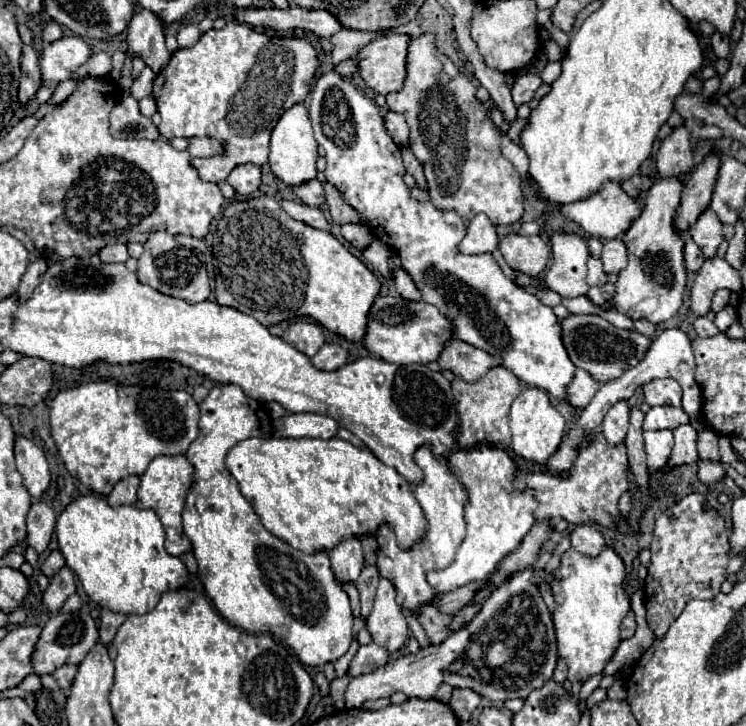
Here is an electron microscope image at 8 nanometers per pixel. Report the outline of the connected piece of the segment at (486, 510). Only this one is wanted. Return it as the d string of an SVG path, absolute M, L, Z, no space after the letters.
M479 445L475 449L457 449L447 459L453 475L467 491L467 505L465 505L465 521L467 521L467 535L457 549L455 561L439 571L427 573L427 583L439 593L451 593L471 581L483 581L497 563L509 555L521 539L529 533L535 523L533 509L537 501L533 493L517 493L513 491L511 477L515 475L515 461L509 457L507 451Z

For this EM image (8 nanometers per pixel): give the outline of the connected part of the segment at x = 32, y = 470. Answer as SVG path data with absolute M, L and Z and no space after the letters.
M17 437L15 461L17 461L17 471L23 475L23 483L29 495L41 499L51 483L51 471L43 451L33 441L25 437Z

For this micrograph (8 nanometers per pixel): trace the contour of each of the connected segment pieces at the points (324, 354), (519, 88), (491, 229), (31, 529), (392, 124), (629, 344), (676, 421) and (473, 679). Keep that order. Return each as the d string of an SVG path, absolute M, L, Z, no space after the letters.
M325 343L311 363L323 371L335 371L347 363L347 351L337 343Z
M525 73L525 75L521 75L521 77L515 81L513 89L511 89L515 105L529 103L529 101L533 99L533 93L537 91L539 85L543 85L543 79L541 79L539 75L533 75L533 73Z
M477 213L467 229L465 239L461 241L461 251L467 255L473 253L493 253L497 249L497 231L495 225L489 221L489 217L485 213Z
M35 501L27 515L27 543L37 553L43 553L55 529L55 513L43 501Z
M389 111L385 115L385 127L387 127L387 133L391 135L391 139L399 147L409 147L409 125L401 113Z
M569 315L561 321L563 331L563 343L565 349L575 363L575 367L585 369L595 381L609 383L615 381L619 375L623 375L627 369L635 367L651 347L651 339L629 329L617 329L609 321L597 317L597 315Z
M661 405L661 407L651 407L649 413L645 415L643 429L675 429L681 423L687 423L689 417L681 407L673 405Z
M541 557L535 567L511 575L509 581L491 593L467 627L455 631L443 643L429 647L429 655L427 647L423 647L415 655L397 657L373 673L353 677L345 691L347 707L361 707L363 701L389 697L395 691L403 691L407 697L433 699L441 683L471 689L491 701L525 699L533 689L543 687L555 671L557 641L551 613L531 579L537 569L545 567L545 559Z

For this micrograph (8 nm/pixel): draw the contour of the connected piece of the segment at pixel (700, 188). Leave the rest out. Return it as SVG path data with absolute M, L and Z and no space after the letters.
M711 153L693 171L693 175L689 175L689 179L685 179L683 191L681 191L681 203L679 203L675 219L673 219L675 231L687 233L689 227L699 219L699 215L709 207L719 165L721 165L719 155Z

